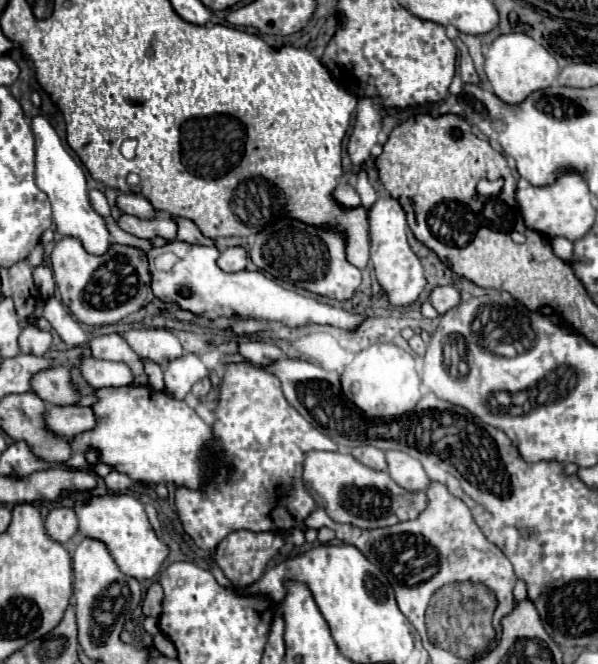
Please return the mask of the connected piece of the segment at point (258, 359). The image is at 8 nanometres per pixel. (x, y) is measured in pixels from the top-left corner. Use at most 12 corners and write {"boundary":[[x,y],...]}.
{"boundary":[[244,341],[238,353],[254,365],[268,365],[284,355],[276,345]]}

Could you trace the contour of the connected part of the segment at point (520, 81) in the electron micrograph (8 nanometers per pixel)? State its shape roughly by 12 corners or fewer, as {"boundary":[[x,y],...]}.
{"boundary":[[524,33],[500,35],[484,71],[494,95],[518,105],[552,87],[560,67]]}

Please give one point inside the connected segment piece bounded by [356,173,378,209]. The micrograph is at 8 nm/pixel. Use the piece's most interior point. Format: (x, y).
(367, 194)

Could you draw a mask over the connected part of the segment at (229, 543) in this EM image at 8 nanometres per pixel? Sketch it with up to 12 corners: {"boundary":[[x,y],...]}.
{"boundary":[[234,531],[216,563],[234,587],[256,583],[284,539]]}

